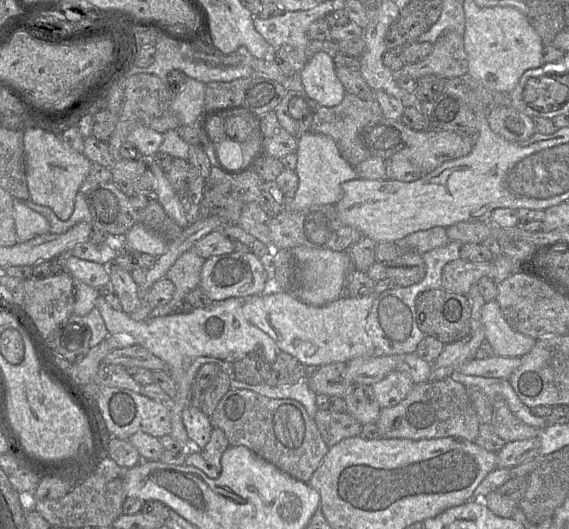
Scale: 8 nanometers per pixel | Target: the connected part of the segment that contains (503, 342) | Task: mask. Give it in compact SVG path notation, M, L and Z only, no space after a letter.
M496 300L485 302L481 321L485 339L497 356L521 358L531 351L536 342L536 339L516 331L508 324Z

